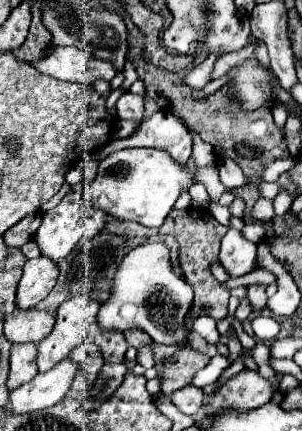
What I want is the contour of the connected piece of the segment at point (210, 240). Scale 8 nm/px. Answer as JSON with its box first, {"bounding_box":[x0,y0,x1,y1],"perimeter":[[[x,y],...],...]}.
{"bounding_box":[107,210,231,322],"perimeter":[[[173,210],[171,216],[167,216],[163,226],[159,226],[159,228],[145,228],[145,226],[135,224],[135,222],[115,222],[115,224],[107,224],[107,232],[121,234],[121,236],[127,236],[127,238],[129,236],[155,236],[155,234],[171,234],[171,236],[175,236],[177,242],[179,242],[181,272],[183,272],[183,276],[189,278],[189,282],[195,288],[195,304],[189,310],[185,322],[191,322],[191,320],[195,320],[199,316],[211,316],[217,322],[227,318],[227,304],[229,304],[231,290],[225,288],[221,282],[217,282],[213,272],[211,272],[211,264],[219,262],[217,222],[213,220],[211,214],[199,212],[199,210],[187,210],[187,212]]]}

